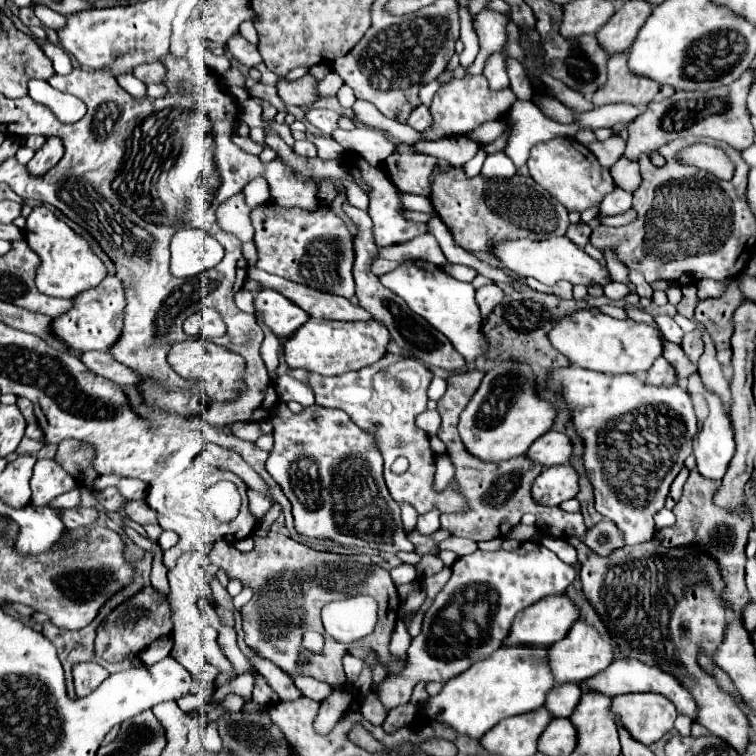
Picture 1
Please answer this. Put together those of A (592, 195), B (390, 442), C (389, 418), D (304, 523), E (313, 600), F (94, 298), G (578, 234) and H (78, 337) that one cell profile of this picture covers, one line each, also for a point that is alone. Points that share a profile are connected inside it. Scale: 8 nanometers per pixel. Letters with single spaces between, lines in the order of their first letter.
A
B C
D
E
F H
G

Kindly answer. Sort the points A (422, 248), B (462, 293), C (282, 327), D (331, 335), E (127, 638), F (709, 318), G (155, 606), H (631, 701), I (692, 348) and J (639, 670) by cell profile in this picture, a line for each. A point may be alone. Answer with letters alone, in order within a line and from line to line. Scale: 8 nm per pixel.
A
B
C
D
E G
F
H
I
J

